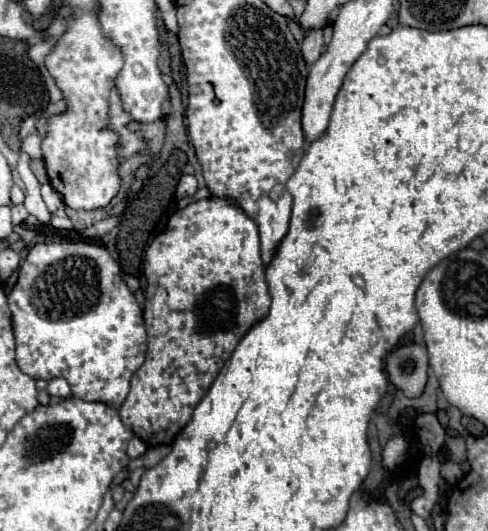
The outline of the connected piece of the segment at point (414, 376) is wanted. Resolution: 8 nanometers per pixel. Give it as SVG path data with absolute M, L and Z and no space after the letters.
M404 343L386 355L390 383L406 397L420 397L428 383L428 353L422 343Z

